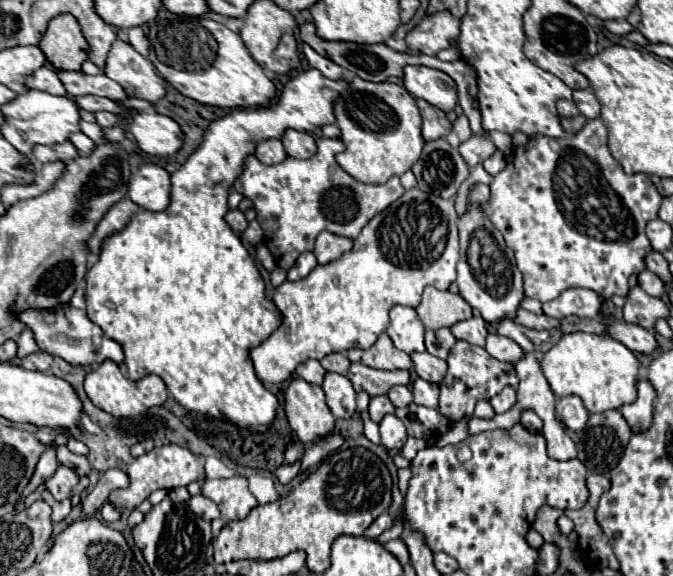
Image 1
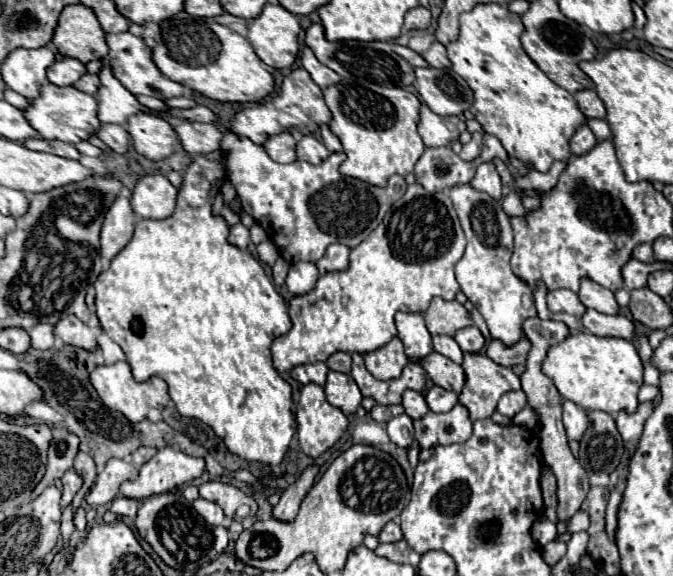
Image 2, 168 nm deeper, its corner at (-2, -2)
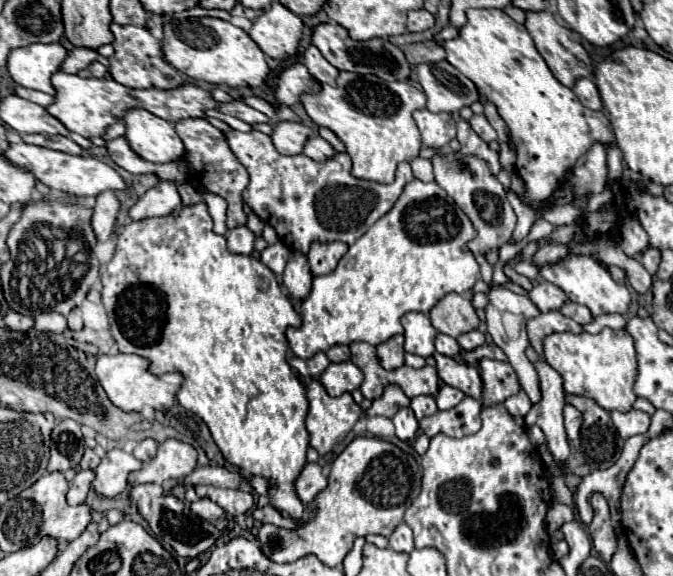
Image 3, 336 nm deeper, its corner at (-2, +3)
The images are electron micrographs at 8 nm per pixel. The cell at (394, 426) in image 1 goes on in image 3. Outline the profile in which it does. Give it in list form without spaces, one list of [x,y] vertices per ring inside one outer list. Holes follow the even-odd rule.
[[[401,407],[393,417],[393,425],[395,425],[397,437],[401,441],[413,441],[419,431],[419,423],[417,423],[411,407]]]

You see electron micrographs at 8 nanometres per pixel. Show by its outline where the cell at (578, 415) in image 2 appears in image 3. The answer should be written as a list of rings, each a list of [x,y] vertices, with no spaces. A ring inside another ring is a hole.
[[[567,403],[565,411],[563,411],[563,419],[565,419],[567,437],[569,439],[577,439],[579,437],[579,429],[581,429],[581,413]]]

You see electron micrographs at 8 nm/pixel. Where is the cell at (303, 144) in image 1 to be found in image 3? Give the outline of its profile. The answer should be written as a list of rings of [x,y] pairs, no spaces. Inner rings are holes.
[[[309,137],[307,143],[305,143],[305,151],[303,151],[307,157],[311,157],[313,161],[327,161],[331,159],[337,151],[323,139],[323,137]]]

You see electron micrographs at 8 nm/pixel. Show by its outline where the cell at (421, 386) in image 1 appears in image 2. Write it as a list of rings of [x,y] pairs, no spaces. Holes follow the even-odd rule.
[[[431,386],[425,394],[425,400],[427,400],[427,406],[429,410],[433,412],[449,412],[455,404],[457,404],[457,394],[455,392],[449,392],[441,386]]]

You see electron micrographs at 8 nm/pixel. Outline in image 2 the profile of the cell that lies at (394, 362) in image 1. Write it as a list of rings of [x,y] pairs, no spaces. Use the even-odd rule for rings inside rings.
[[[393,338],[389,344],[363,354],[363,360],[365,360],[365,368],[379,380],[399,378],[401,370],[409,362],[399,338]]]

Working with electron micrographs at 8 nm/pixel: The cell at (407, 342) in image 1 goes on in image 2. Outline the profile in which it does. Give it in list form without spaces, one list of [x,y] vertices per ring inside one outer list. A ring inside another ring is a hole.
[[[397,312],[395,314],[395,324],[397,324],[397,336],[405,346],[405,354],[409,358],[425,358],[431,354],[431,334],[423,322],[421,314],[413,312]]]

